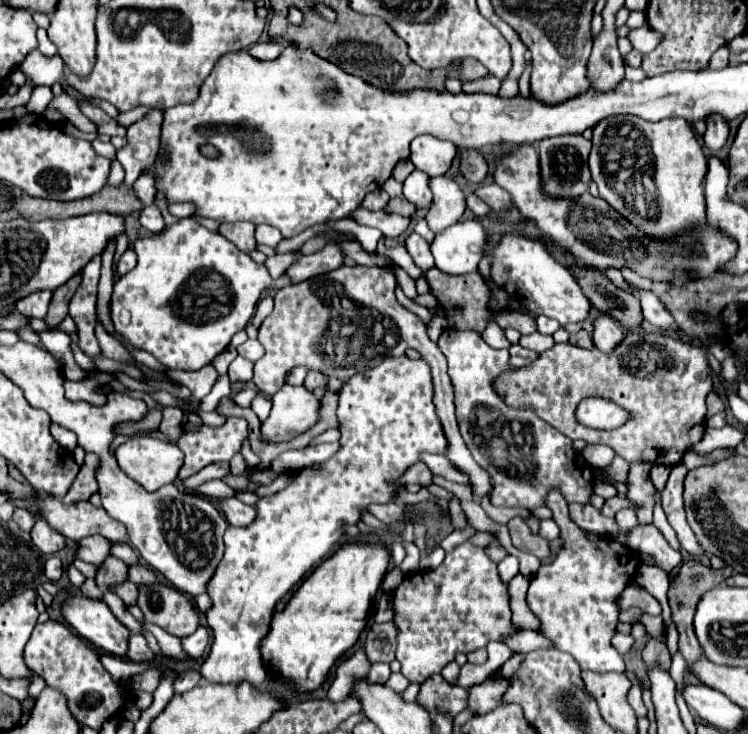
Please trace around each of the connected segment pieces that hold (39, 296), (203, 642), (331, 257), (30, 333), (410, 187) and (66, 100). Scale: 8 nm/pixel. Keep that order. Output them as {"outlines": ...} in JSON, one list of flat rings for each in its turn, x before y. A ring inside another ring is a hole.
{"outlines":[[[40,291,40,293,30,293,28,297,22,297,20,301,16,301,16,309,26,315,26,317,38,317,42,319,48,311,52,299,52,291]],[[198,627,196,633,180,639,182,649,190,655,190,657,202,657,206,645,208,645,208,629,206,627]],[[328,243,324,249,312,255,302,255,288,267,286,273,292,277,294,283,300,283,310,277,330,273,332,269,338,269,342,263,344,263,344,251,336,243]],[[25,326,23,327,23,329,17,330,17,334,20,340,38,346,39,348,47,351,46,348,42,345,39,335,35,331,33,331,30,326]],[[414,169,404,181,404,197,416,205,416,209,428,209,432,203,432,193,428,189,428,175]],[[62,93,60,97,54,97,52,103,50,103,48,107,58,109,58,111,60,111,60,113,62,113,62,115,64,115,64,117,74,125,74,127,78,127,80,131,90,133,90,131,96,131,96,129,98,129,94,121,90,121,86,115,80,113,78,103,76,103,68,93]]]}

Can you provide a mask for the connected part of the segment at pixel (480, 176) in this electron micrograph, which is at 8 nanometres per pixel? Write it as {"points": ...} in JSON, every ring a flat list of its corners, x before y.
{"points":[[462,149,460,153,462,153,460,171,464,173,464,177,470,179,472,183,482,183,488,175,488,163,484,155,480,155,478,151,468,151,468,149]]}

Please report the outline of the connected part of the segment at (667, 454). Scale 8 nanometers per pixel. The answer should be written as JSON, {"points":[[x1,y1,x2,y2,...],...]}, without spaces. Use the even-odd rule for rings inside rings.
{"points":[[630,333,630,339,624,339,622,345,620,345,620,349,616,349,612,355,604,355,604,353,600,353,598,349,588,351,588,349,574,347,574,345,570,345,570,343,558,343,558,345,554,345,550,351,544,351,544,353,540,355,540,359,536,359,534,363,530,363,530,365,526,365,526,367,520,367,520,369,514,371,514,373,502,375,502,377,496,381,496,389,500,391,500,395,504,397,504,401,506,401,508,405,512,405,512,407,528,407,528,405,532,405,532,407,536,409,538,417,542,417,546,423,550,423,554,429,558,429,560,433,564,433,564,435,570,437,570,439,584,439,586,443,604,443,604,445,612,447,612,449,616,451,616,455,624,457,628,463,644,461,644,463,652,463,652,465,674,467,674,465,682,463,684,453,686,453,694,443,698,443,698,441,702,439,704,429,706,429,706,403,704,403,704,401,706,401,706,395,708,395,710,389,712,389,712,367,710,367,708,359,706,359,706,353,708,353,708,351,710,351,718,361,722,361,724,357,730,355,730,349,724,347,722,343,714,343,714,345,708,345,708,347,702,347,700,343,698,343,698,345,688,345,688,343,684,343,684,341,678,339,678,337,668,337,668,335,660,335,660,333,640,333,640,339,638,339,638,337,632,337,632,333],[584,397,604,397,604,399,616,401,616,405,620,405,622,409,628,409,628,413,632,413,632,417,628,417,628,421,626,421,624,425,620,425,620,429,610,429,610,431,588,429,588,427,584,427,584,425,580,425,580,423,576,421,576,405,578,405]]}

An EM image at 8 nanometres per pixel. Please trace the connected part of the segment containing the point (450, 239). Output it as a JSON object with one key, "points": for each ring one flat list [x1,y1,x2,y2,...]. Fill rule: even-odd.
{"points":[[478,219,458,221,456,225,450,225,448,229,444,229,444,233,438,233,432,243,436,267,448,275,478,271,486,241,488,233]]}

